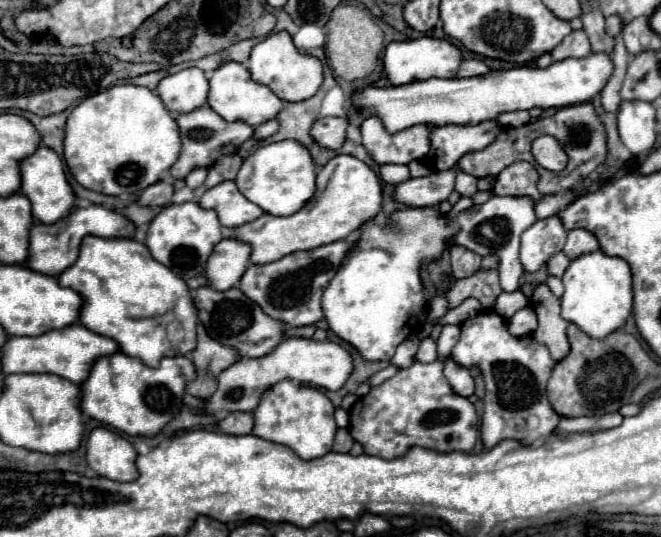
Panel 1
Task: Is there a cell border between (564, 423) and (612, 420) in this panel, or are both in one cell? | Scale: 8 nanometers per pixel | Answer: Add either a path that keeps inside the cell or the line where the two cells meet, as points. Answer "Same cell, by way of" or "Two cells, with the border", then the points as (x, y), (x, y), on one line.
Same cell, by way of (588, 424)

